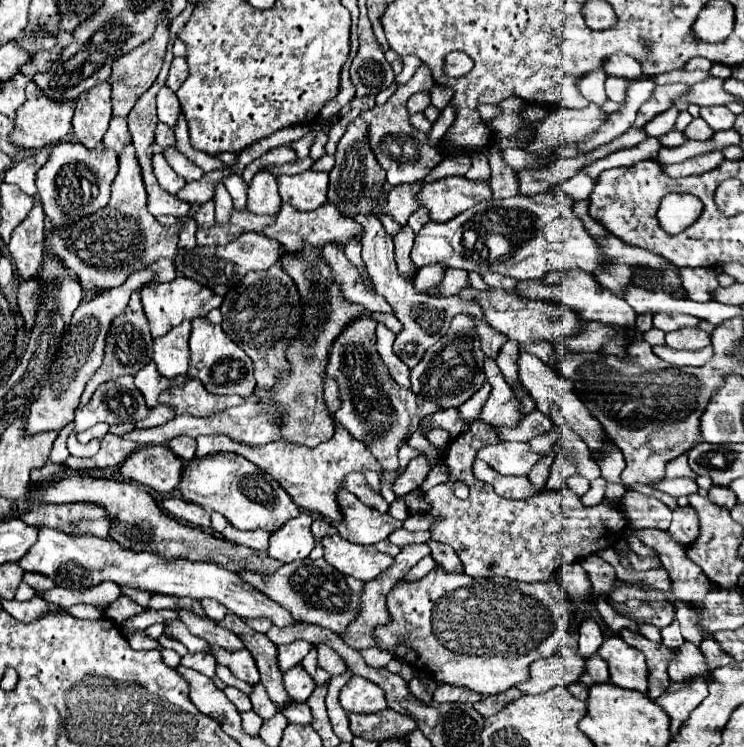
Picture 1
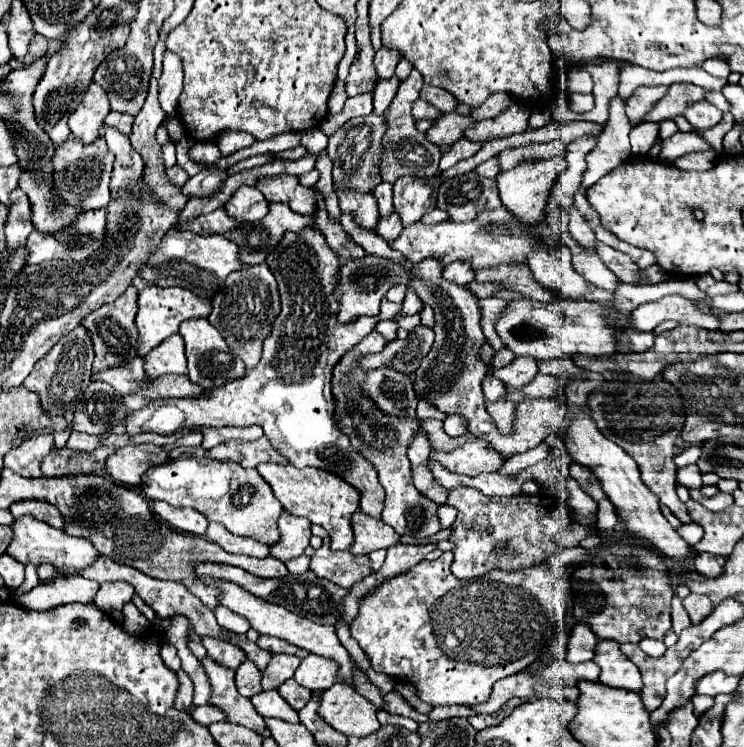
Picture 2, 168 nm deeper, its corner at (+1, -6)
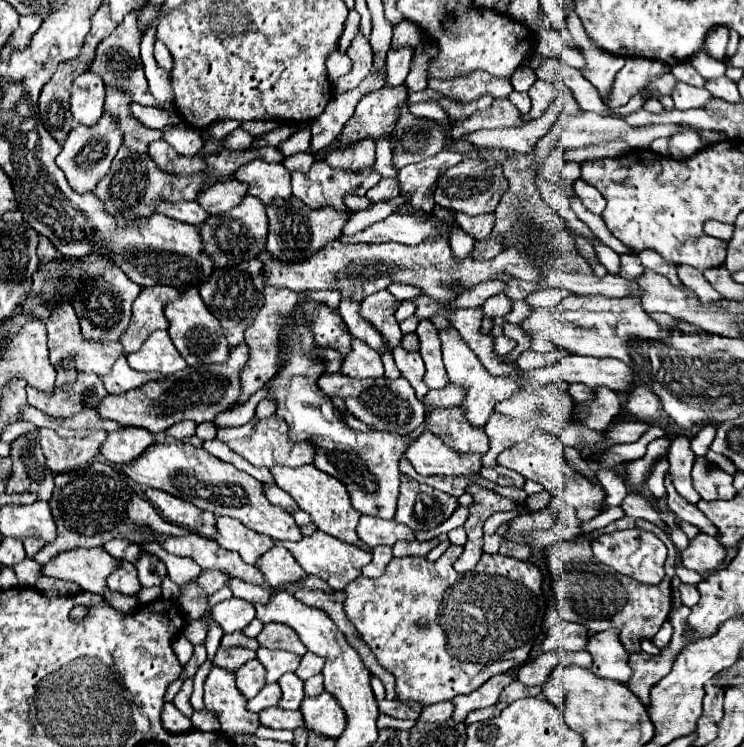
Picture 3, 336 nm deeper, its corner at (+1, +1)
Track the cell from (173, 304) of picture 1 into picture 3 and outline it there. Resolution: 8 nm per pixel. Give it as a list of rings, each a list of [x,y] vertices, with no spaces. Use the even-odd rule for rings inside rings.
[[[166,285],[144,287],[140,291],[138,299],[132,305],[130,327],[120,337],[120,343],[124,345],[126,353],[138,351],[142,343],[150,337],[150,333],[154,333],[156,329],[168,329],[164,307],[178,297],[182,297],[182,291]]]

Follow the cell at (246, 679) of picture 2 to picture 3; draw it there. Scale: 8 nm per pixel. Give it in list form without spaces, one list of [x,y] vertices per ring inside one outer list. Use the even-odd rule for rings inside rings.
[[[256,659],[248,661],[246,665],[242,665],[236,671],[236,687],[248,699],[252,699],[264,685],[266,685],[266,681],[264,681],[264,667]]]

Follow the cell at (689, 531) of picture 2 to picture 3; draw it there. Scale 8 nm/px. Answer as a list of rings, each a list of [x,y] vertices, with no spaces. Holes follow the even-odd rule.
[[[700,533],[696,541],[690,541],[690,547],[682,553],[682,565],[692,571],[706,573],[718,569],[724,557],[726,549],[714,537]]]

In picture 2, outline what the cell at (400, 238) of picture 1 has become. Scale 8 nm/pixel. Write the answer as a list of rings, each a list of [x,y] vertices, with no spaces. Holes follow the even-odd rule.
[[[392,212],[390,216],[378,218],[378,234],[382,238],[394,240],[394,236],[398,236],[398,232],[402,232],[402,222],[400,222],[400,216],[396,212]]]

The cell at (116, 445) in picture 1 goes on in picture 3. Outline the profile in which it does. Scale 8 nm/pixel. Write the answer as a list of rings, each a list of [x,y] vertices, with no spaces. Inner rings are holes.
[[[38,429],[38,443],[44,447],[46,467],[52,473],[82,469],[100,453],[104,441],[104,431],[98,431],[86,439],[62,439],[52,429]]]

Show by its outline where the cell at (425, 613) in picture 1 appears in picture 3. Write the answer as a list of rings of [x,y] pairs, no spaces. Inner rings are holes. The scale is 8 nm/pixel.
[[[450,545],[438,561],[428,561],[426,557],[392,559],[380,577],[358,577],[344,589],[344,611],[350,623],[372,649],[378,663],[396,677],[396,693],[402,701],[432,705],[452,701],[456,695],[468,695],[492,675],[520,667],[542,633],[546,597],[542,593],[544,575],[540,567],[500,553],[484,553],[472,571],[458,573],[452,563],[460,551],[462,547]]]

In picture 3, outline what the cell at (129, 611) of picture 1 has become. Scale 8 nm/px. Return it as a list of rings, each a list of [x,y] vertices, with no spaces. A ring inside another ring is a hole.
[[[141,551],[136,563],[138,579],[143,587],[152,587],[160,585],[160,581],[168,575],[164,563],[156,557],[145,551]]]

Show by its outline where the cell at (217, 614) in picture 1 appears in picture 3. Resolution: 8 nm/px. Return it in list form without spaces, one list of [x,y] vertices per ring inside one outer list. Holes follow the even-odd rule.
[[[232,597],[228,601],[218,603],[212,609],[212,619],[224,629],[224,633],[232,633],[232,631],[242,631],[254,619],[254,613],[256,611],[252,603]]]

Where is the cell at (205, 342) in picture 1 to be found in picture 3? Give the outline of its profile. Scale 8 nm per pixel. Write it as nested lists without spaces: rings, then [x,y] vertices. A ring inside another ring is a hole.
[[[190,287],[182,293],[182,297],[170,305],[166,305],[166,319],[170,321],[168,333],[180,351],[180,355],[186,359],[188,365],[198,363],[222,363],[230,357],[230,345],[220,329],[218,319],[206,309],[204,301],[200,299],[200,293],[196,287]]]

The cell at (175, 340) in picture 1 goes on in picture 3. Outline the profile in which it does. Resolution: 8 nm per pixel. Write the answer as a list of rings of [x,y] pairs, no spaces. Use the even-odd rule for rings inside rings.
[[[154,331],[146,343],[126,359],[136,371],[160,371],[170,375],[186,367],[186,361],[174,347],[168,331]]]

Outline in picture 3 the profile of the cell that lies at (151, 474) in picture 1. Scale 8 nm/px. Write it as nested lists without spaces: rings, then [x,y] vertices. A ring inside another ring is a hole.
[[[120,429],[108,433],[106,443],[100,447],[100,455],[114,465],[124,465],[126,461],[134,461],[142,449],[154,443],[154,435],[146,429]]]

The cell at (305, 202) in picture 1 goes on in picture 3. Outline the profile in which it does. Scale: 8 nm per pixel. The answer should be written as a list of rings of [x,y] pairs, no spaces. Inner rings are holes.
[[[262,159],[250,161],[236,171],[236,179],[250,185],[250,195],[258,197],[264,205],[274,199],[288,201],[292,197],[290,171],[282,163],[266,163]]]

